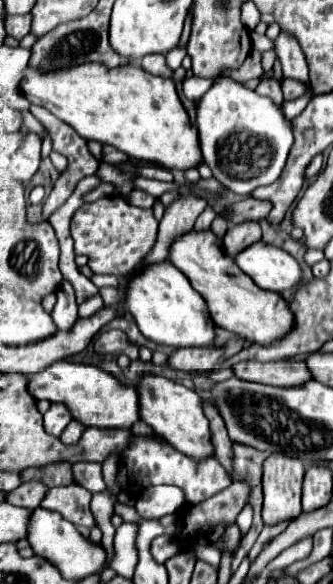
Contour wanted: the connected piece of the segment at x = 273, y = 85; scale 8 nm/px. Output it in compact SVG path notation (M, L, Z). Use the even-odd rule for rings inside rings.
M265 79L265 81L261 81L255 91L257 91L259 95L265 95L265 97L273 99L275 105L281 105L281 103L283 103L281 85L279 85L279 81L275 81L275 79Z

